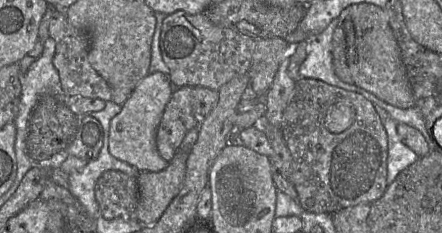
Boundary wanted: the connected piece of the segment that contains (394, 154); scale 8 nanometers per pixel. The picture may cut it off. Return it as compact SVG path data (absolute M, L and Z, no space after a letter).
M374 105L376 112L383 122L388 139L388 157L387 157L387 183L392 183L397 175L418 160L419 156L404 145L397 133L397 124L383 108Z

